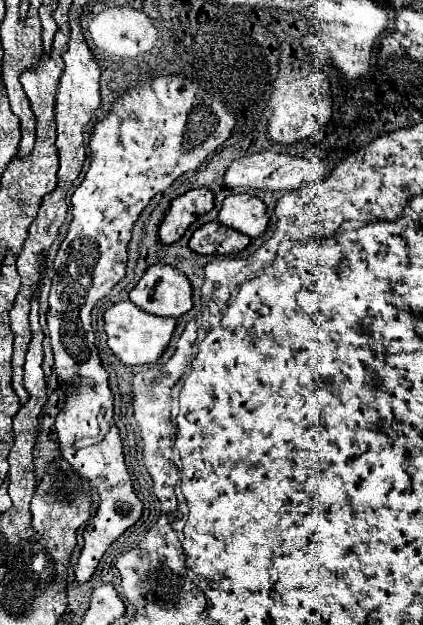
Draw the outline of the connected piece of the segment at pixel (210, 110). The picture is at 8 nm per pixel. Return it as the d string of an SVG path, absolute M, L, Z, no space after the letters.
M171 73L147 77L137 87L121 93L89 135L91 167L73 193L73 221L55 257L47 327L57 375L71 373L69 361L78 363L75 379L79 387L57 415L57 433L61 455L73 469L83 469L101 497L101 507L93 519L93 525L103 533L101 557L125 529L137 523L143 505L133 493L123 461L121 437L113 421L109 375L95 349L91 309L125 277L131 229L151 197L165 191L179 175L191 171L185 165L195 163L197 169L209 153L231 137L235 123L235 115L227 111L221 99L199 83Z

